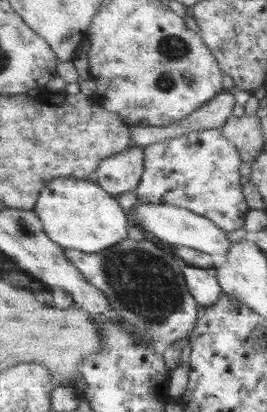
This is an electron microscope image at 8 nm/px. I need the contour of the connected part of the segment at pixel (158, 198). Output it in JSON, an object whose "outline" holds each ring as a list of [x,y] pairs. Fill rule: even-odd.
{"outline":[[[220,128],[192,131],[182,137],[149,145],[144,148],[145,174],[136,189],[137,199],[142,202],[165,202],[169,205],[181,206],[193,210],[193,213],[208,217],[227,232],[237,231],[245,225],[245,215],[250,210],[243,195],[245,180],[239,173],[243,159],[237,153],[239,150],[236,145],[224,136]]]}

